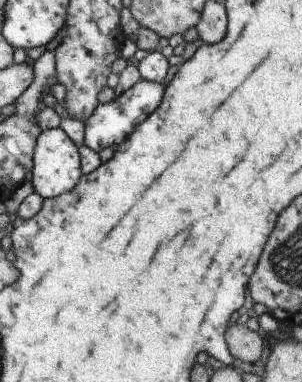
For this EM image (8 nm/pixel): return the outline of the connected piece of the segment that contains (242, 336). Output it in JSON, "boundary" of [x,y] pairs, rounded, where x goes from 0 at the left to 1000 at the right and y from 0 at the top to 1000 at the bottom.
{"boundary":[[[768,851],[752,861],[745,890],[768,935],[821,950],[854,945],[848,929],[868,924],[868,887],[854,872],[828,872],[808,851]]]}

